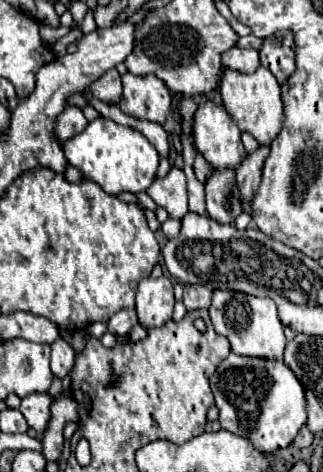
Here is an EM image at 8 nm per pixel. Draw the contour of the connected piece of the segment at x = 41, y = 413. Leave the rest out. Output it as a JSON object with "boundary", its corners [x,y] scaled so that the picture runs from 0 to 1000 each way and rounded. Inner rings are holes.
{"boundary":[[[118,831],[99,839],[80,839],[62,856],[62,873],[74,877],[87,903],[105,907],[118,919],[130,919],[149,898],[155,856],[161,856],[161,843],[149,835],[118,835]]]}

